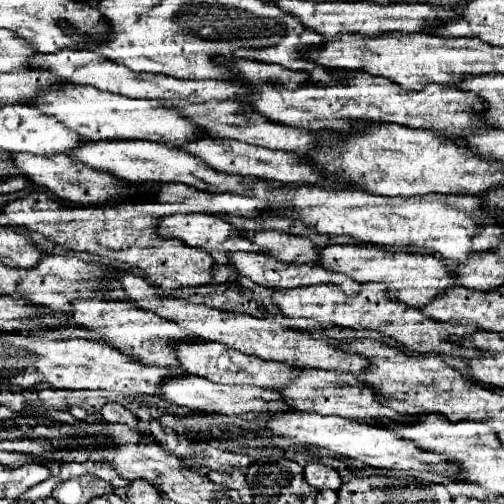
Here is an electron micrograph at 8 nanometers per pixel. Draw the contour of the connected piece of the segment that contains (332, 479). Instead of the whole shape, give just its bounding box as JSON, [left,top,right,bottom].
[305,464,341,490]

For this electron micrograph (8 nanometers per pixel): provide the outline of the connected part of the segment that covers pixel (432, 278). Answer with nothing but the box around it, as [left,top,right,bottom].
[319,244,459,308]

